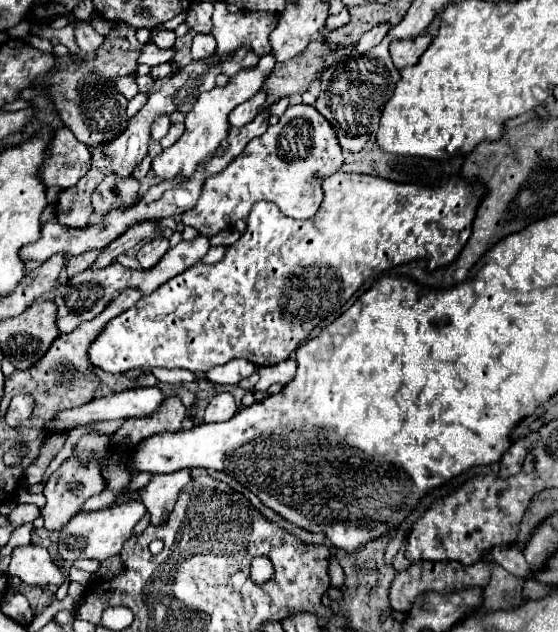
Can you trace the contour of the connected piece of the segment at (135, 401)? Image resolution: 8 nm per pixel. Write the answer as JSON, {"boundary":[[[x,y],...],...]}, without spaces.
{"boundary":[[[158,386],[152,388],[130,388],[106,398],[94,398],[92,402],[64,410],[56,416],[56,422],[50,426],[52,432],[68,432],[76,426],[100,420],[128,420],[128,418],[146,418],[154,414],[162,402],[164,392]]]}

